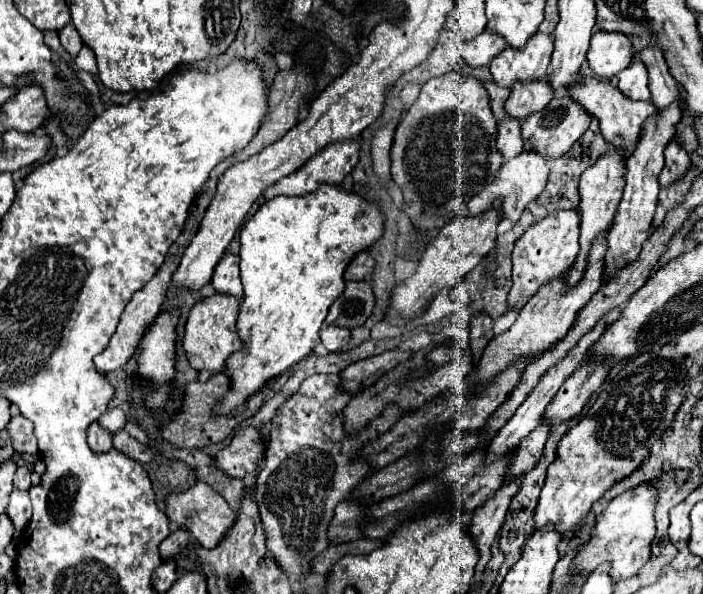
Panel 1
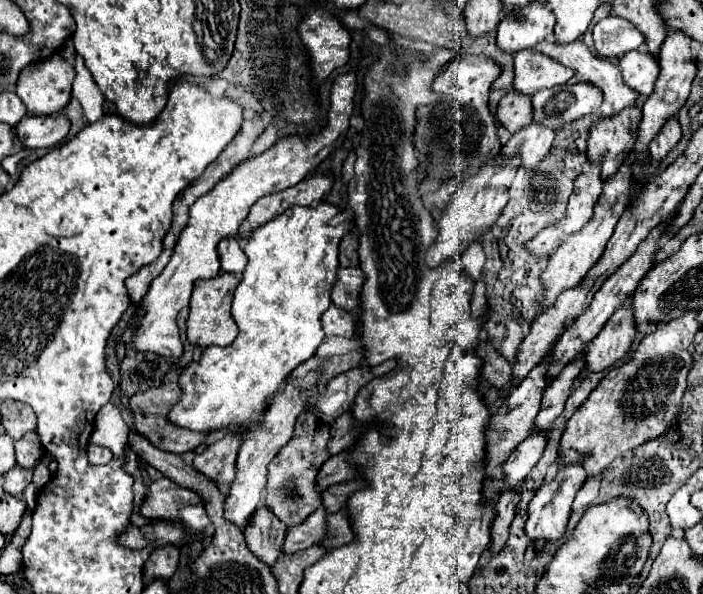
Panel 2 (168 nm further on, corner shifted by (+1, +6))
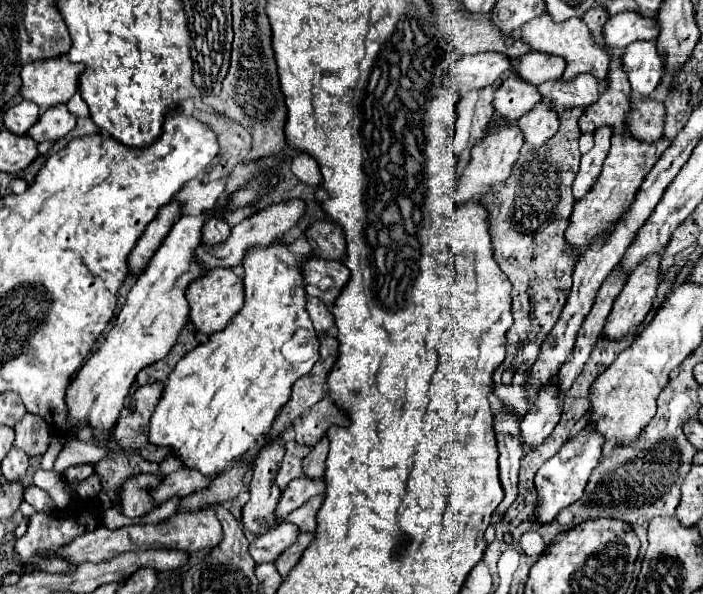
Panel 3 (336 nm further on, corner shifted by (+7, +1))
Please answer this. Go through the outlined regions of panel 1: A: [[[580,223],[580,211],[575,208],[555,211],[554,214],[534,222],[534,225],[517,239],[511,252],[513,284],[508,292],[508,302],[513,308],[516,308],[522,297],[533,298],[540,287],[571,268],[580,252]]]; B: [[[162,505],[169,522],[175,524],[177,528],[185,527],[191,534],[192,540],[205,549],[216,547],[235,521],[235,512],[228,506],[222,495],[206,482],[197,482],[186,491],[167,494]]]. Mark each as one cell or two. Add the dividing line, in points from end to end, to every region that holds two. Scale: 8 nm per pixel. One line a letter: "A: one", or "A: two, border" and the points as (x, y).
A: one
B: one

